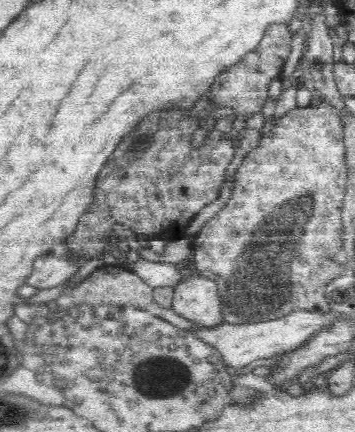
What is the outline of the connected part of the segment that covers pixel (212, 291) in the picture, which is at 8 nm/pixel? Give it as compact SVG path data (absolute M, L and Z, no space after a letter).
M196 272L174 287L172 310L201 328L224 322L217 284Z

